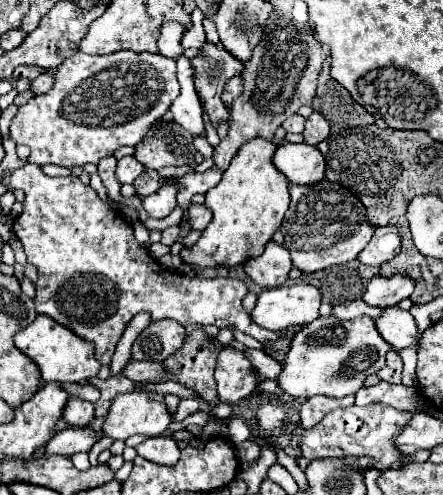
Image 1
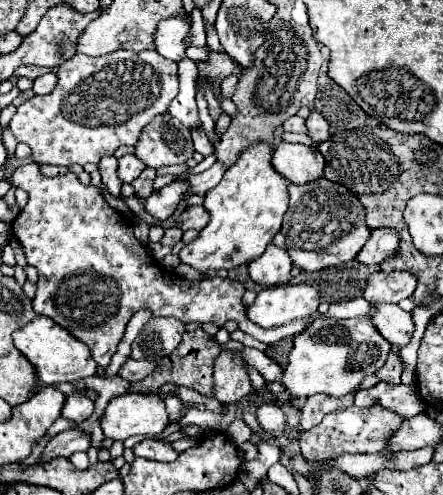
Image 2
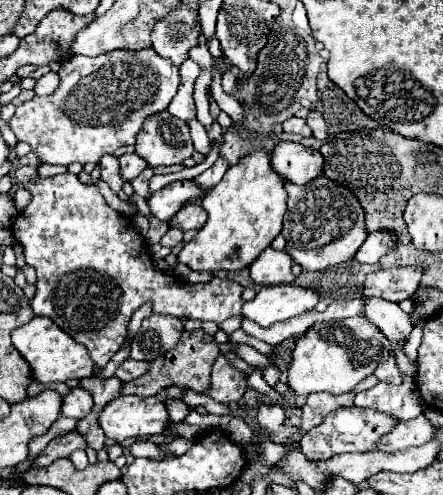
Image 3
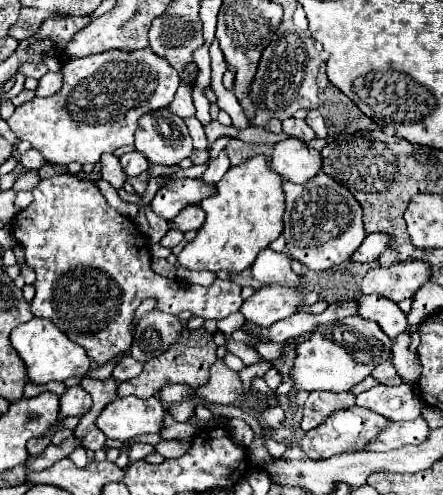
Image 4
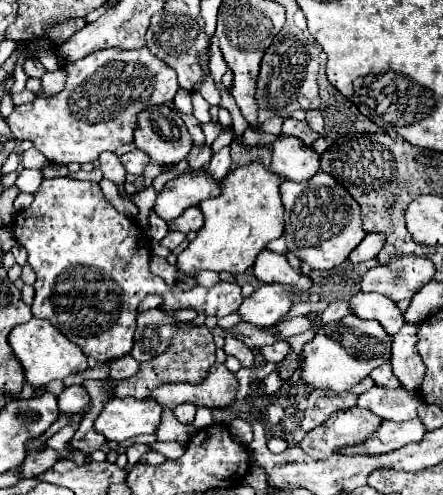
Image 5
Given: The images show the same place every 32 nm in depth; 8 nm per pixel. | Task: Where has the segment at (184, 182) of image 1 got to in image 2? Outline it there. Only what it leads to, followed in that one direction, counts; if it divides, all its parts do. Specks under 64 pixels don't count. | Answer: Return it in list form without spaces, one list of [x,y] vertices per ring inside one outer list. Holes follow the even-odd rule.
[[[214,164],[210,170],[202,172],[202,174],[190,174],[188,178],[184,178],[184,182],[190,186],[188,194],[184,194],[184,200],[190,198],[190,194],[206,194],[210,188],[214,188],[224,176],[224,166]]]

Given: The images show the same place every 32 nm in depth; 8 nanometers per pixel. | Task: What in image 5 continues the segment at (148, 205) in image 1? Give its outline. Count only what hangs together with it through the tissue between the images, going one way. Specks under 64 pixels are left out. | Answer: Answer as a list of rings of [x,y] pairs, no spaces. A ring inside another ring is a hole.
[[[206,172],[194,176],[182,174],[164,184],[162,192],[156,196],[154,212],[168,222],[180,216],[180,212],[184,212],[188,206],[198,206],[202,200],[218,194],[218,182],[210,180]]]

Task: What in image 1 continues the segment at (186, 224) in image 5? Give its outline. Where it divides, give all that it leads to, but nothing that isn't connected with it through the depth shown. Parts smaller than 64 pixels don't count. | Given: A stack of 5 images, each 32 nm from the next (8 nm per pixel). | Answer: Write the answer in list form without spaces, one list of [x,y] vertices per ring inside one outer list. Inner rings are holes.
[[[192,204],[188,214],[190,214],[190,224],[196,230],[204,230],[206,224],[210,224],[212,220],[212,210],[208,210],[204,204]]]

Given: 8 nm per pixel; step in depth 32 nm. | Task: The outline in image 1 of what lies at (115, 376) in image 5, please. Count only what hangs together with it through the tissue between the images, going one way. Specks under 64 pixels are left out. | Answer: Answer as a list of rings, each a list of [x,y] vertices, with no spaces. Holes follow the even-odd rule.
[[[130,360],[122,372],[124,372],[124,376],[132,378],[134,382],[168,380],[172,376],[172,372],[168,372],[162,364],[156,364],[156,362],[136,362],[136,360]]]

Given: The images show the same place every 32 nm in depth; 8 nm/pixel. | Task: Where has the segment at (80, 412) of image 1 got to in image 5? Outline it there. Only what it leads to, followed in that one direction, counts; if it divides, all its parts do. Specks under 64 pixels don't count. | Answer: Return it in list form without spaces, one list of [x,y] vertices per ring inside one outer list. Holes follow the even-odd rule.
[[[68,386],[58,396],[58,406],[64,414],[78,414],[90,406],[90,396],[82,386]]]

